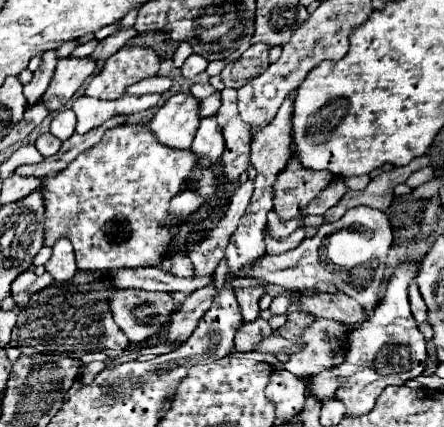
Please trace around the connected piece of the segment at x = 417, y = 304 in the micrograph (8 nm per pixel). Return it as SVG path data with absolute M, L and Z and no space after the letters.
M410 283L410 289L408 289L408 291L410 291L410 307L412 307L412 311L414 311L414 319L416 319L418 323L426 321L428 307L426 307L426 303L424 303L424 299L422 299L416 283Z

